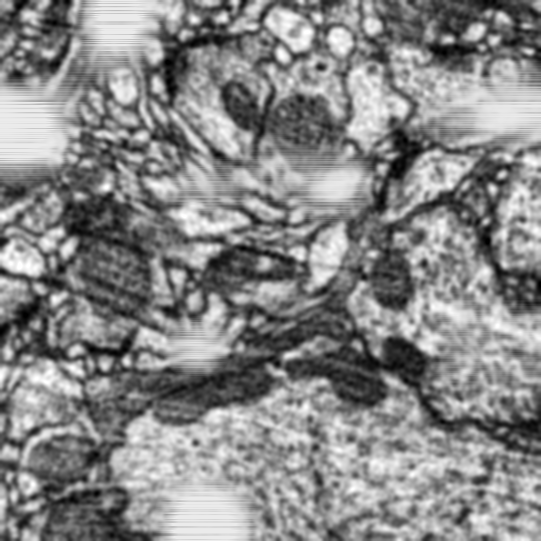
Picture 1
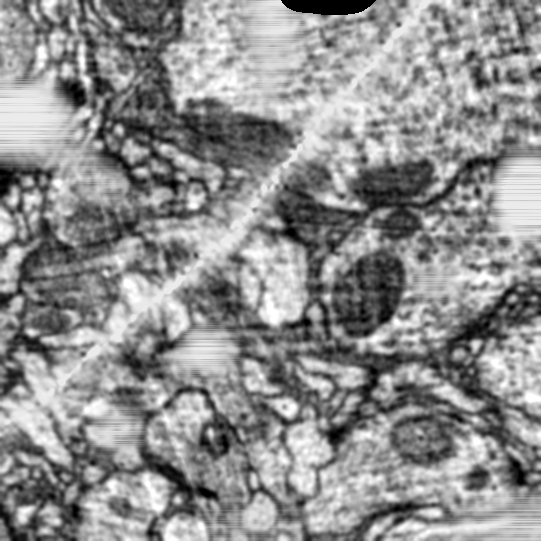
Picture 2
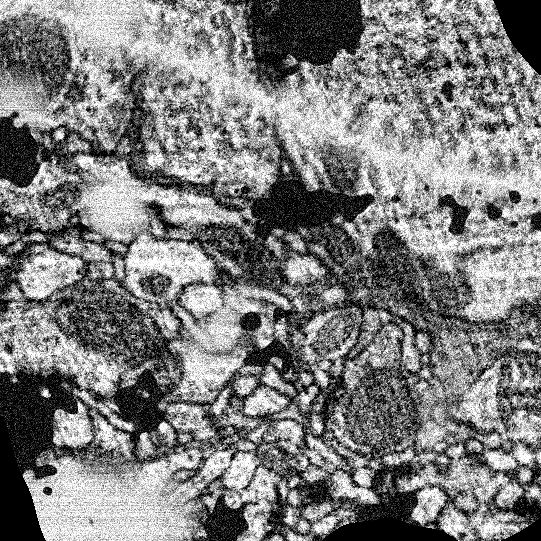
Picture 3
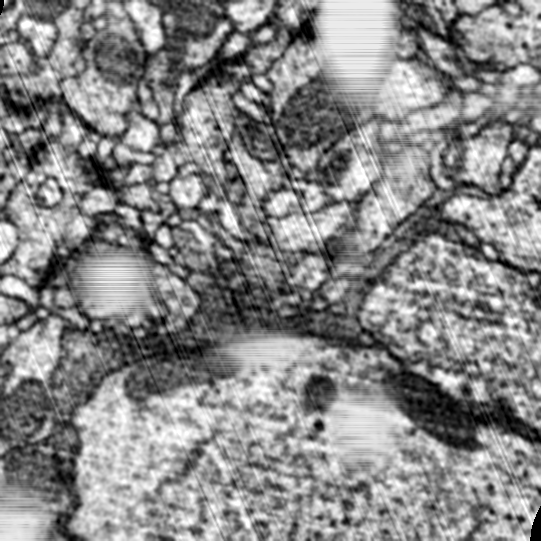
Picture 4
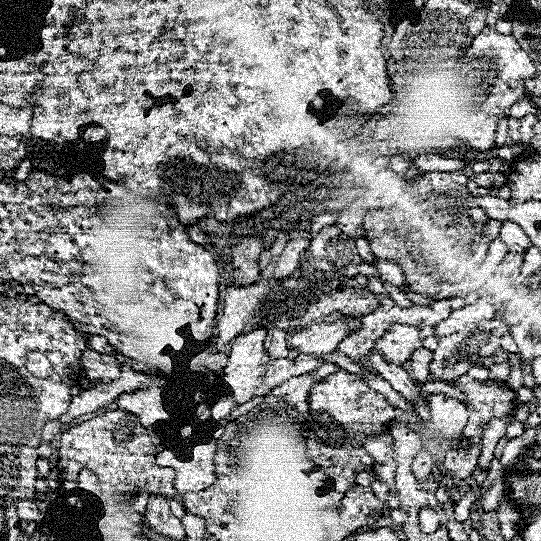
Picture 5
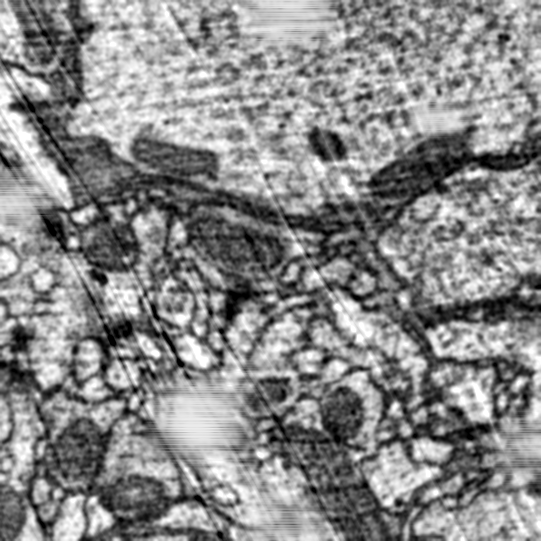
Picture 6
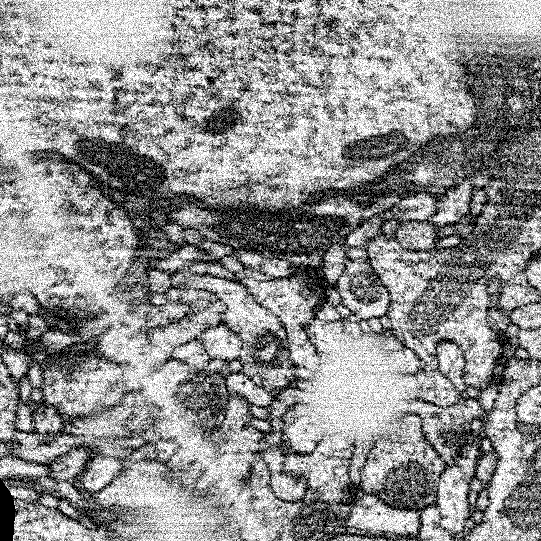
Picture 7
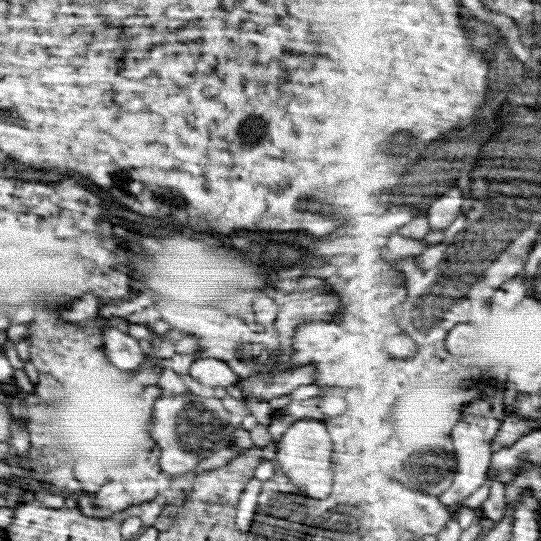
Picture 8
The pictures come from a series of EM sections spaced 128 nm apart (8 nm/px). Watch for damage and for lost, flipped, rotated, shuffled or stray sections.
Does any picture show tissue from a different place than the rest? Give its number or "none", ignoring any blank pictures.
none

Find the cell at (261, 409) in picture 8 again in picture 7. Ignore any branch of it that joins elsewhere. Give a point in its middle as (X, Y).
(266, 359)

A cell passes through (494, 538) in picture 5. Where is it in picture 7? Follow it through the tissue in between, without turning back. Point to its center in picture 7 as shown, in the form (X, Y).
(485, 470)

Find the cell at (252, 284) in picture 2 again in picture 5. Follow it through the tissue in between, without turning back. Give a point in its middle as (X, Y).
(278, 347)

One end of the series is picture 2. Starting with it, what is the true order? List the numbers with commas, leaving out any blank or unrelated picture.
2, 1, 5, 3, 4, 6, 7, 8

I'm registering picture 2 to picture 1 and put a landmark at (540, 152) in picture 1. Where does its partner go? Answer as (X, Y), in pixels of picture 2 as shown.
(515, 408)

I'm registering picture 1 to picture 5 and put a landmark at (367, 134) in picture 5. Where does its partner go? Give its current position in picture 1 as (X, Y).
(141, 386)

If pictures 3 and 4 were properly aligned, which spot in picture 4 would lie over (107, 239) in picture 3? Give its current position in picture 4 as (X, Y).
(390, 160)

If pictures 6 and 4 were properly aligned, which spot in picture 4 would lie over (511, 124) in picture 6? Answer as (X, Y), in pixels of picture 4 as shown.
(500, 450)

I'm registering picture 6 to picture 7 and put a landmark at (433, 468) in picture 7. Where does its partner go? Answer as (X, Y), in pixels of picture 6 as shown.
(94, 474)

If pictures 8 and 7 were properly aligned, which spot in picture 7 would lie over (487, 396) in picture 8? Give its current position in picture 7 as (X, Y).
(477, 408)

